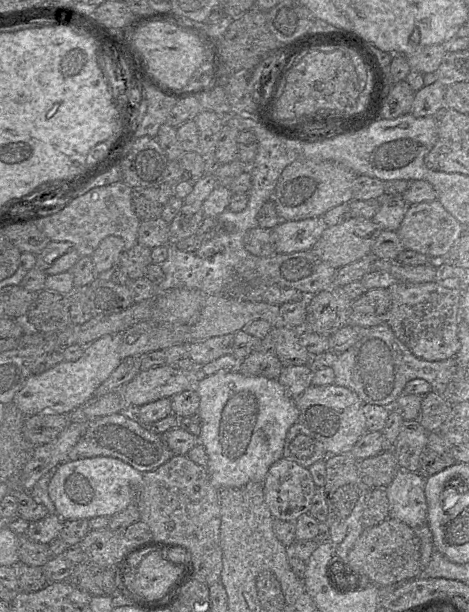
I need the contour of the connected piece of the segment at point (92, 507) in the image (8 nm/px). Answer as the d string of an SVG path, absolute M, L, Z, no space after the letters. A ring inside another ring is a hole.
M92 457L65 461L53 472L48 493L56 514L63 521L112 517L133 500L133 491L140 490L143 474L125 462L112 457Z

